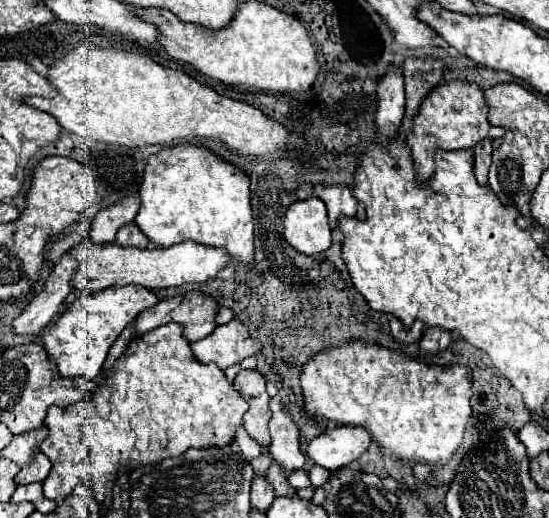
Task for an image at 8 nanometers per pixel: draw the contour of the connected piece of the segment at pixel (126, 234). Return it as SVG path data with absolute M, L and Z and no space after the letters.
M134 222L126 224L124 228L120 228L120 232L116 236L116 244L136 246L136 248L148 248L150 246L150 242L146 240L146 236L142 234L142 230Z

